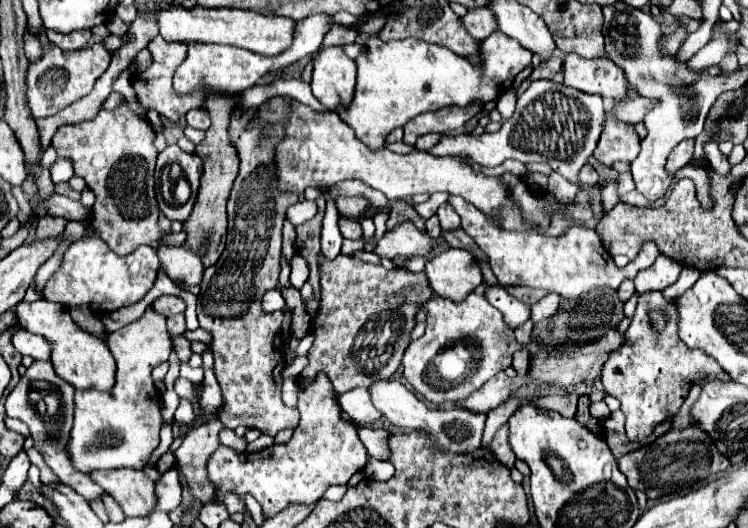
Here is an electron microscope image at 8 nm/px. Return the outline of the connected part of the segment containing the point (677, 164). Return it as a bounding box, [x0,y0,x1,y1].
[665,140,695,174]

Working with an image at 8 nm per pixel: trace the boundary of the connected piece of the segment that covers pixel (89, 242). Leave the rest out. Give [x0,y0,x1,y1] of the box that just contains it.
[45,234,159,316]

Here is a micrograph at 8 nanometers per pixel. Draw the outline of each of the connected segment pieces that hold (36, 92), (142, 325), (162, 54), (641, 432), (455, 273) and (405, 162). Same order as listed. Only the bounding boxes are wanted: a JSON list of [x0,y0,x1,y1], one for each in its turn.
[[27,42,111,118],[67,306,171,476],[133,36,207,120],[601,292,729,440],[425,248,483,302],[257,96,531,228]]

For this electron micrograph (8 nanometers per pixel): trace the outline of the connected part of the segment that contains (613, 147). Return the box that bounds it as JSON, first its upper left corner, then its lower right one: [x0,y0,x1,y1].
[593,118,639,166]

